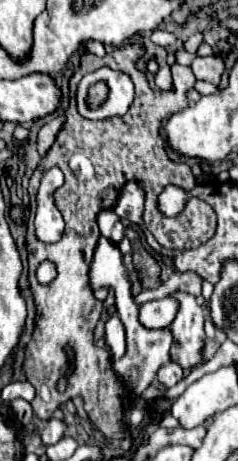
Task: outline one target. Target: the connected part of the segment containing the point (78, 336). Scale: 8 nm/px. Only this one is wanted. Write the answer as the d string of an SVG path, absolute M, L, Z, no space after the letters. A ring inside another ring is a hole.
M126 45L126 47L112 49L106 57L96 57L92 53L86 53L80 57L80 69L70 79L70 107L66 111L64 129L58 133L56 143L46 153L46 157L42 159L42 163L34 171L34 175L30 177L28 187L30 216L26 223L26 248L28 249L28 263L30 263L28 279L30 279L30 287L32 287L32 295L34 295L34 305L36 305L36 327L34 327L34 333L32 333L26 349L24 349L24 367L22 369L24 369L26 379L34 385L36 391L34 401L32 401L32 409L34 409L34 415L38 419L48 420L68 399L74 399L80 395L84 402L85 411L90 417L90 421L94 423L94 427L110 439L124 439L126 437L126 429L122 423L124 393L122 393L120 381L112 373L112 365L108 367L108 363L112 361L108 351L98 349L92 341L92 331L94 331L98 317L100 317L100 311L102 311L102 303L96 301L96 297L92 295L90 277L88 277L92 255L94 255L94 249L96 249L98 239L100 239L96 213L100 209L114 207L118 193L124 187L124 181L138 179L144 185L145 209L143 219L145 225L162 247L166 247L166 249L200 247L204 241L208 241L212 237L212 233L216 229L216 215L214 215L212 207L208 203L200 201L199 198L189 199L184 210L175 218L168 218L158 211L158 195L164 191L164 187L176 185L176 187L190 191L196 185L194 175L186 163L174 163L168 159L166 141L164 141L164 137L160 137L162 121L188 107L186 93L194 87L196 77L194 77L190 66L175 63L171 67L174 89L171 91L154 91L148 87L146 77L134 65L140 53L142 53L140 45ZM100 67L118 69L118 71L126 73L134 83L134 91L136 91L134 103L130 105L126 117L122 117L122 119L108 117L104 121L92 121L92 119L82 117L76 109L76 87L78 87L80 79L86 73L92 73ZM74 153L84 155L92 163L94 175L82 179L70 169L68 161ZM50 167L58 167L64 173L64 185L54 191L54 201L56 201L56 207L66 221L66 229L64 229L62 239L54 245L42 243L40 239L37 239L33 224L38 185ZM44 259L50 259L58 269L58 277L48 287L42 287L36 281L34 271L32 271ZM67 345L74 353L72 355L72 369L68 373L66 389L64 389L64 393L60 393L54 381L58 381L58 377L66 371L66 353L62 351L62 355L58 357L58 369L54 371L56 377L53 377L53 363L56 362L57 346L63 348Z

